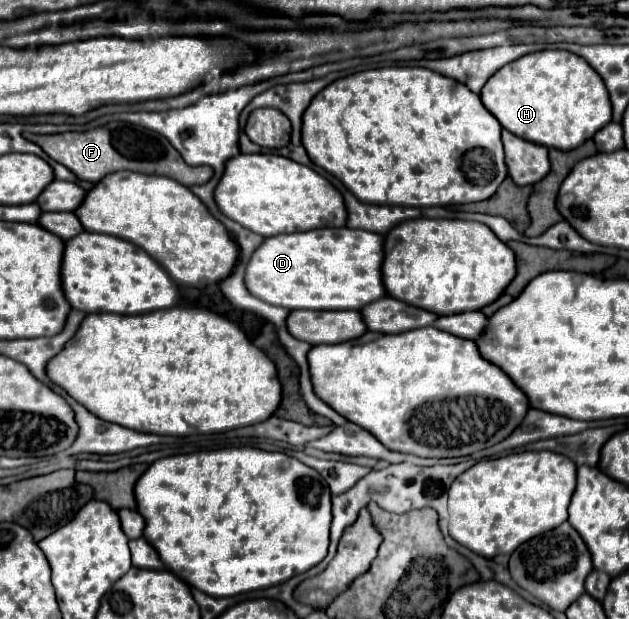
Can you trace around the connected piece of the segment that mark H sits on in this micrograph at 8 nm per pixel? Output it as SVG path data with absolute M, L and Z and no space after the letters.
M566 50L532 52L500 68L486 82L480 98L502 128L528 142L558 150L578 148L612 118L612 106L602 78L584 58Z

